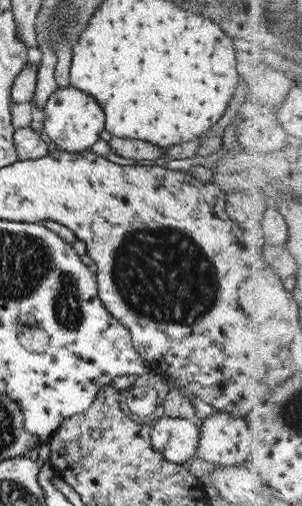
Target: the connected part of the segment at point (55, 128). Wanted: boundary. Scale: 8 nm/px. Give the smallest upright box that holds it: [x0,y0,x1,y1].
[43,85,105,153]

